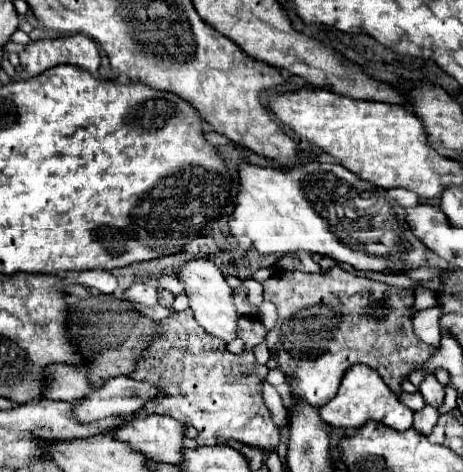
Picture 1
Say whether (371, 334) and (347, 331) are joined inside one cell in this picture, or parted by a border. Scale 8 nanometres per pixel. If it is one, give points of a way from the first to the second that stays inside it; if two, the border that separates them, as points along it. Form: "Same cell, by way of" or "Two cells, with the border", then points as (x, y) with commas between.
Same cell, by way of (369, 339)

